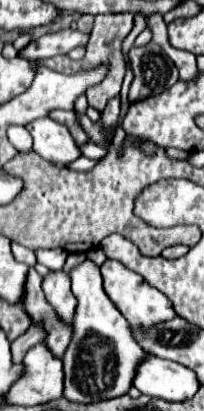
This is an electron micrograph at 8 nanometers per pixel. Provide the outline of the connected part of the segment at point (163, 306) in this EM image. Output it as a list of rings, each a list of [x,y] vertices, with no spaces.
[[[107,259],[101,265],[101,275],[103,275],[103,289],[105,289],[107,297],[113,301],[113,305],[127,317],[127,321],[135,329],[145,329],[147,331],[161,321],[169,321],[169,319],[177,317],[177,313],[173,309],[173,303],[159,289],[153,289],[147,281],[143,281],[141,275],[129,271],[123,263]]]

